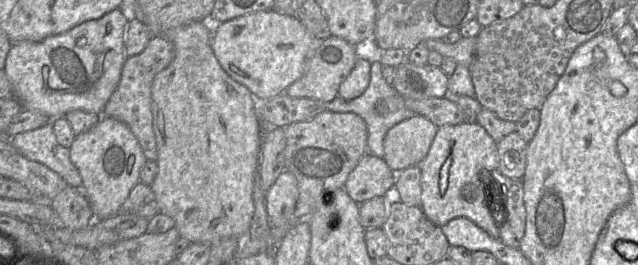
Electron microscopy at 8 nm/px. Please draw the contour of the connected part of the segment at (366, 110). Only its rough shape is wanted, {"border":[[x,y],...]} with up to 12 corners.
{"border":[[371,64],[361,96],[337,96],[330,112],[355,113],[365,121],[368,151],[384,158],[393,126],[418,115]]}

